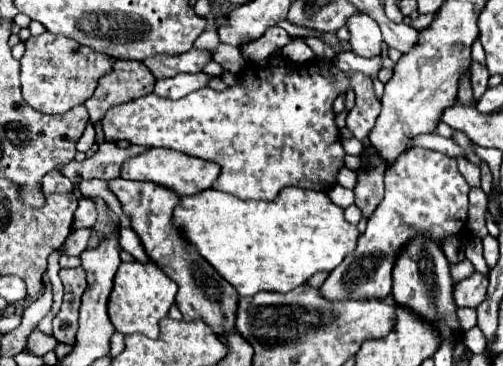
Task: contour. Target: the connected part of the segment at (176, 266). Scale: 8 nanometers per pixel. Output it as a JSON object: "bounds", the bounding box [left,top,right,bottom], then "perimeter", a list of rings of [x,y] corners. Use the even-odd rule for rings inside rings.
{"bounds":[108,178,238,346],"perimeter":[[[122,178],[110,180],[108,190],[112,190],[112,194],[120,200],[122,210],[130,216],[130,226],[140,236],[150,260],[178,284],[176,306],[184,320],[206,322],[220,342],[228,346],[224,338],[236,330],[238,294],[232,286],[228,286],[228,282],[224,282],[224,278],[220,278],[220,274],[216,274],[216,270],[212,270],[212,266],[208,266],[208,262],[204,262],[204,258],[200,258],[200,254],[184,250],[184,242],[172,234],[172,210],[180,198],[172,194],[172,190],[160,190],[160,186],[152,186],[152,182],[128,182]]]}

